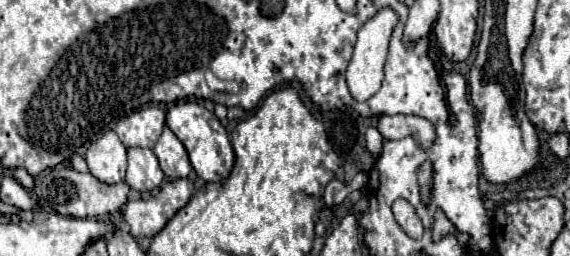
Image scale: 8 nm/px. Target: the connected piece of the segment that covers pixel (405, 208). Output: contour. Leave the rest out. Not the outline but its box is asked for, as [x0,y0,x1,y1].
[393,199,423,239]

